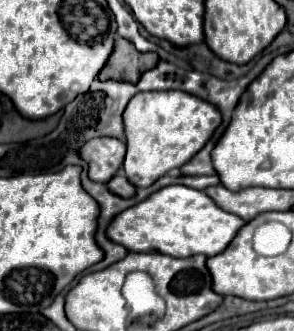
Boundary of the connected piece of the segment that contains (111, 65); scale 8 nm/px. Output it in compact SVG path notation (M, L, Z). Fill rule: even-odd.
M116 38L114 50L108 58L108 62L104 64L104 68L100 70L98 78L106 80L106 78L114 78L114 80L126 80L126 82L138 82L140 74L144 70L150 70L158 64L158 54L156 52L138 52L134 48L132 42L124 40L124 38Z

